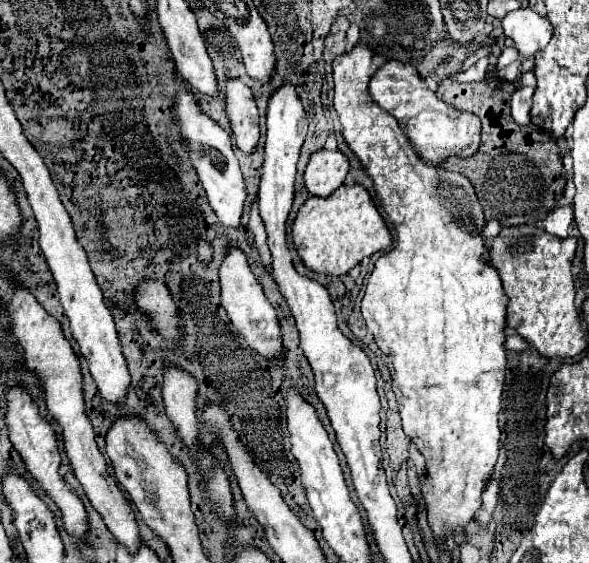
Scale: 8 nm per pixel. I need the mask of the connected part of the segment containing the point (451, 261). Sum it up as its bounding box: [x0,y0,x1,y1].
[332,42,508,544]

